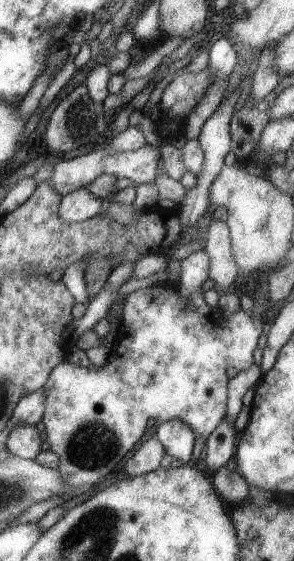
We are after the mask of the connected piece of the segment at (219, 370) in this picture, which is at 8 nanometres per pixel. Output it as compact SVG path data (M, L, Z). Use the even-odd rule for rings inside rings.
M205 249L191 253L181 262L181 272L179 286L172 283L163 285L150 286L130 293L123 302L123 313L119 323L119 331L117 332L117 347L112 348L111 357L107 364L102 367L95 366L83 367L67 364L67 362L59 363L50 374L49 380L46 382L45 388L45 412L43 413L43 428L47 434L47 442L51 451L55 451L60 458L60 463L57 468L59 474L67 479L71 486L79 488L79 486L94 486L103 476L107 476L109 472L115 470L115 466L119 464L119 460L123 460L123 456L127 452L131 452L135 448L135 444L144 434L149 420L156 420L157 424L167 422L177 418L181 422L185 422L196 436L207 438L219 426L219 422L225 420L226 413L229 411L229 376L227 370L229 368L241 368L243 370L251 370L253 366L253 350L257 348L257 340L263 334L263 321L259 316L249 314L246 310L237 310L230 316L224 315L220 308L211 307L203 297L203 282L209 276L209 255Z

